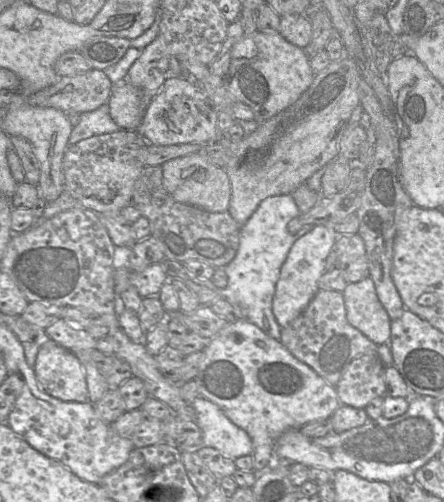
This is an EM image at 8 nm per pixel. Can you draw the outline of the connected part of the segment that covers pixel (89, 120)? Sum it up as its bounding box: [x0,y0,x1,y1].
[68,102,120,145]

